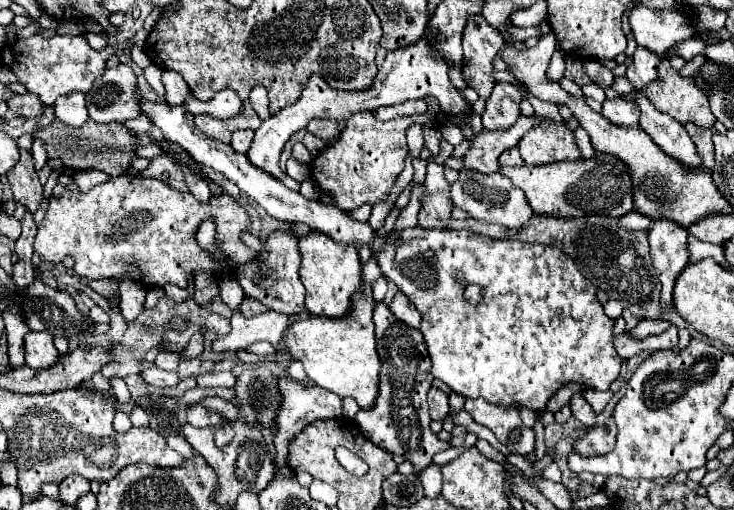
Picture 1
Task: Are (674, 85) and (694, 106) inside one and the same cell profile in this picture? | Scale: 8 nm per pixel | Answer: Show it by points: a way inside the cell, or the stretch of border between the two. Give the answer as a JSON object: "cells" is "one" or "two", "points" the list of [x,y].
{"cells":"one","points":[[688,93]]}

